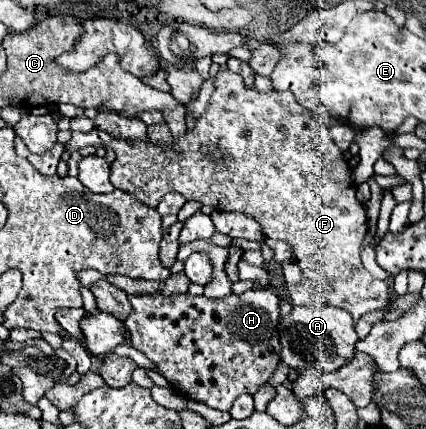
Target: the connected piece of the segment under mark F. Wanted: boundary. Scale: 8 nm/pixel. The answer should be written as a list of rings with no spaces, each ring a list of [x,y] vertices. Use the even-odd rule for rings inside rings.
[[[220,69],[214,77],[214,93],[206,111],[194,121],[194,127],[182,137],[176,137],[170,147],[142,139],[112,139],[112,135],[98,129],[92,133],[72,133],[72,139],[64,147],[68,153],[74,153],[84,145],[112,149],[116,153],[116,161],[112,163],[112,185],[134,193],[136,199],[148,207],[156,207],[168,191],[178,191],[188,201],[198,201],[220,211],[242,211],[260,223],[262,233],[268,239],[286,241],[293,251],[290,261],[294,261],[302,271],[300,285],[286,283],[292,307],[328,303],[346,307],[352,317],[358,319],[372,309],[388,305],[388,281],[372,277],[360,263],[360,249],[368,233],[368,219],[366,207],[356,199],[350,165],[344,159],[344,153],[330,139],[328,127],[314,119],[308,109],[300,107],[292,93],[260,93],[246,87],[240,75]]]

